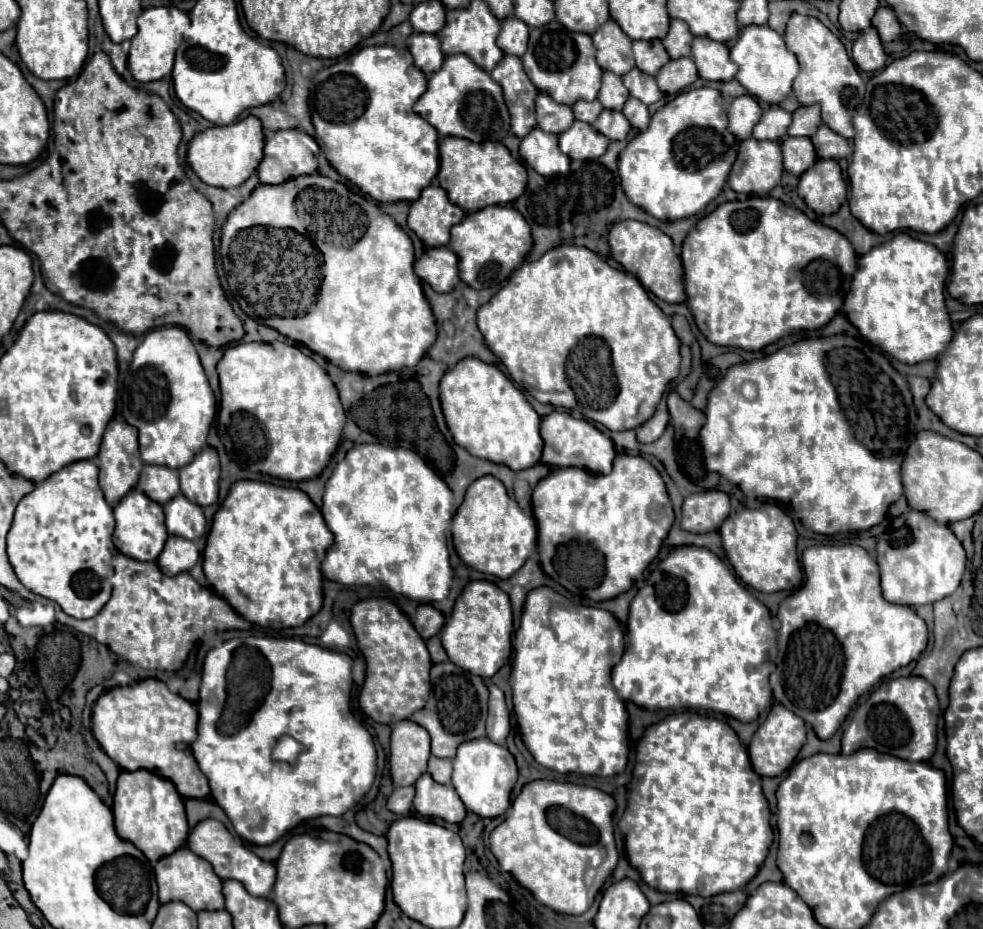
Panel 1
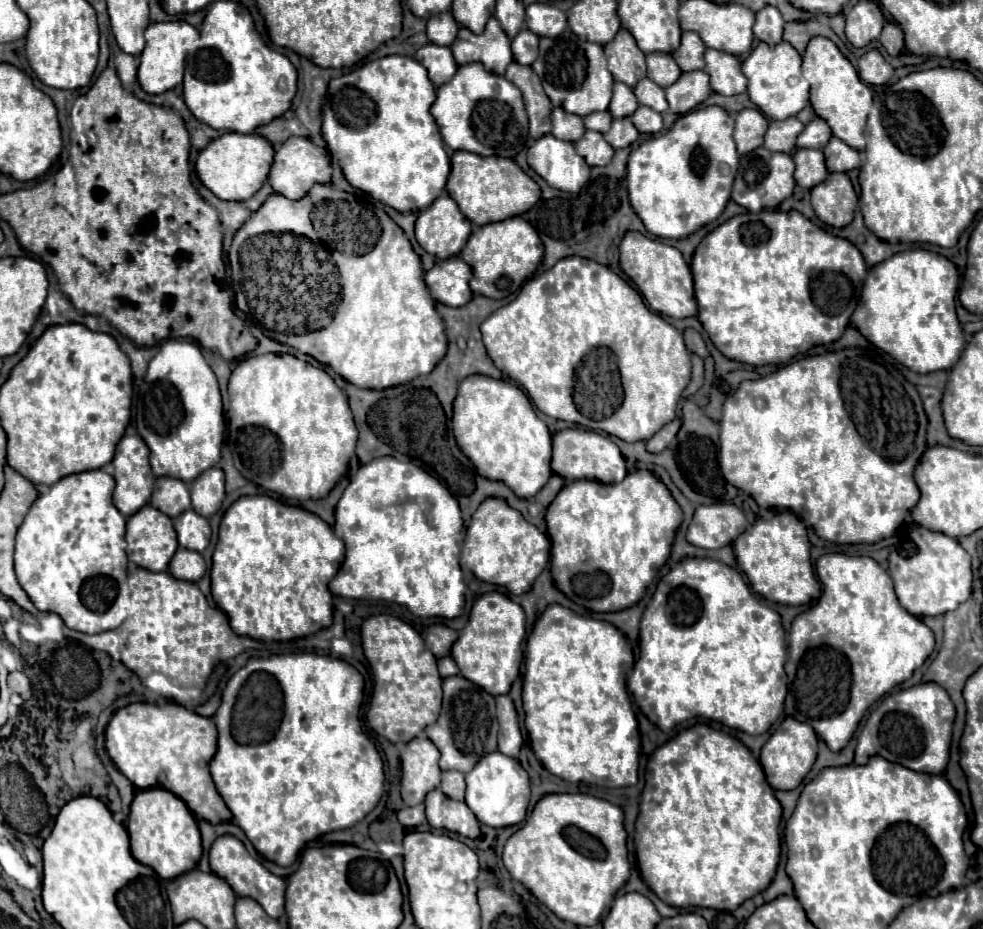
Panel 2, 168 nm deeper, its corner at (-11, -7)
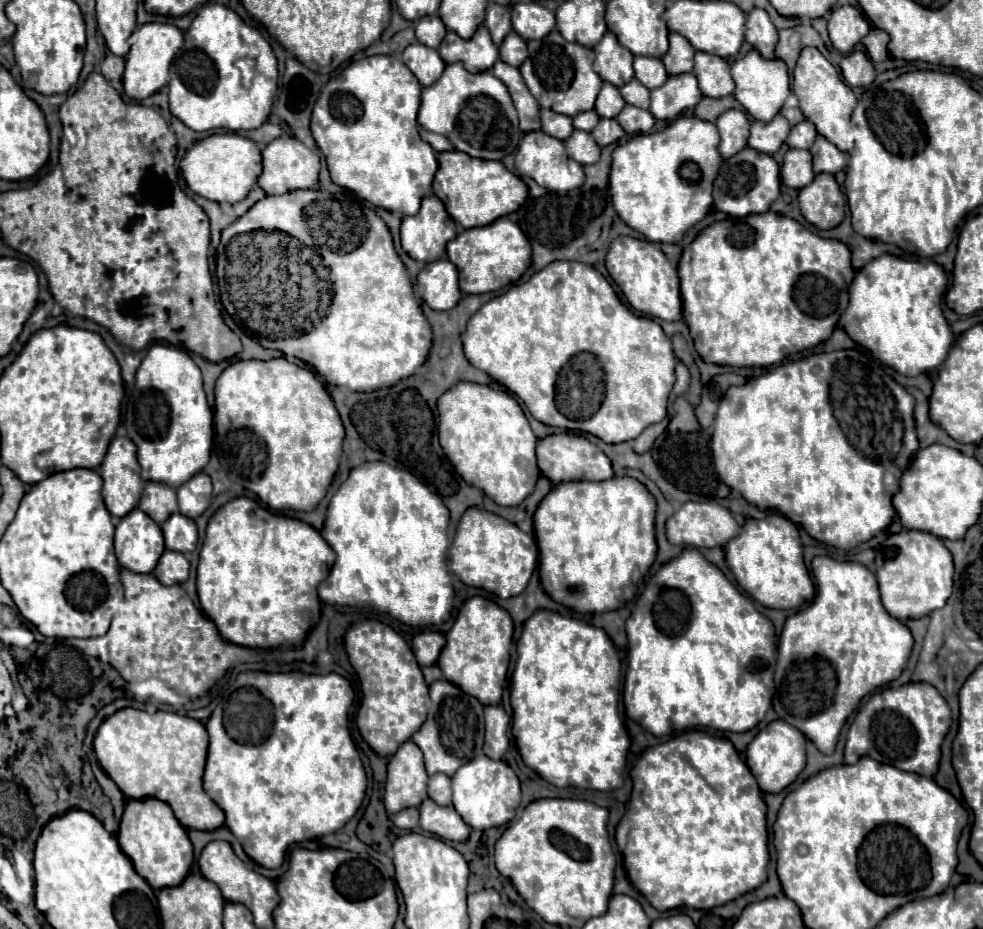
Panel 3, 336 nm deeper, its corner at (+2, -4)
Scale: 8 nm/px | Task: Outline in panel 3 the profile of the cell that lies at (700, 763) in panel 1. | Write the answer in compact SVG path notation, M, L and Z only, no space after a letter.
M686 731L662 745L646 749L640 759L636 761L636 769L630 769L630 777L634 781L632 797L627 804L627 810L617 826L615 839L622 853L624 867L628 871L628 879L632 885L650 901L652 907L658 911L670 911L676 907L694 907L694 909L712 909L718 905L724 905L728 901L734 901L736 897L760 887L767 879L768 855L768 831L766 826L766 803L762 799L762 791L752 777L746 763L745 755L734 749L734 745L728 739L720 739L702 731Z

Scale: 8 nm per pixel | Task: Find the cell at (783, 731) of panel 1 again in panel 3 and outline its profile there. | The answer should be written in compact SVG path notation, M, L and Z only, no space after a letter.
M776 719L752 739L746 749L746 763L764 793L780 793L798 777L806 765L806 737L796 727Z

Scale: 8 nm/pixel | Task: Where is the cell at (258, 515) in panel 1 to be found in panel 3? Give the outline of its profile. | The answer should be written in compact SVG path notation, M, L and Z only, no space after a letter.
M236 497L208 521L196 577L200 607L206 617L216 623L220 635L230 643L252 649L274 649L286 645L298 647L320 619L316 587L328 577L334 559L336 553L312 525L300 519L276 515L260 507L250 497Z

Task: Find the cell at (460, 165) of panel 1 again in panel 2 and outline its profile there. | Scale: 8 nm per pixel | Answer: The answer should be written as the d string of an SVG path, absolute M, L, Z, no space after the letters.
M455 152L451 156L451 176L447 180L449 196L459 204L461 212L477 226L501 222L533 208L541 198L541 190L513 160L499 156L477 156L471 152Z

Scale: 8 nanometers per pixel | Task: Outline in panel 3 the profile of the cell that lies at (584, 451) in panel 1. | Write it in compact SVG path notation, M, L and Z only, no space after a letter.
M570 431L546 435L544 439L540 439L536 447L536 457L538 457L538 467L542 475L548 477L554 485L564 483L564 481L582 481L582 479L606 481L614 477L610 459L604 455L604 451L596 443L588 441L584 435L576 435Z

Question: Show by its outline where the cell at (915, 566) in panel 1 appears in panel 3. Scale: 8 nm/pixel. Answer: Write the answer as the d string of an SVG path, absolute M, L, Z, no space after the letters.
M902 529L900 533L890 535L878 549L876 577L880 585L882 605L892 617L900 621L920 619L930 615L930 611L944 607L952 595L952 553L946 549L944 541L932 533Z

